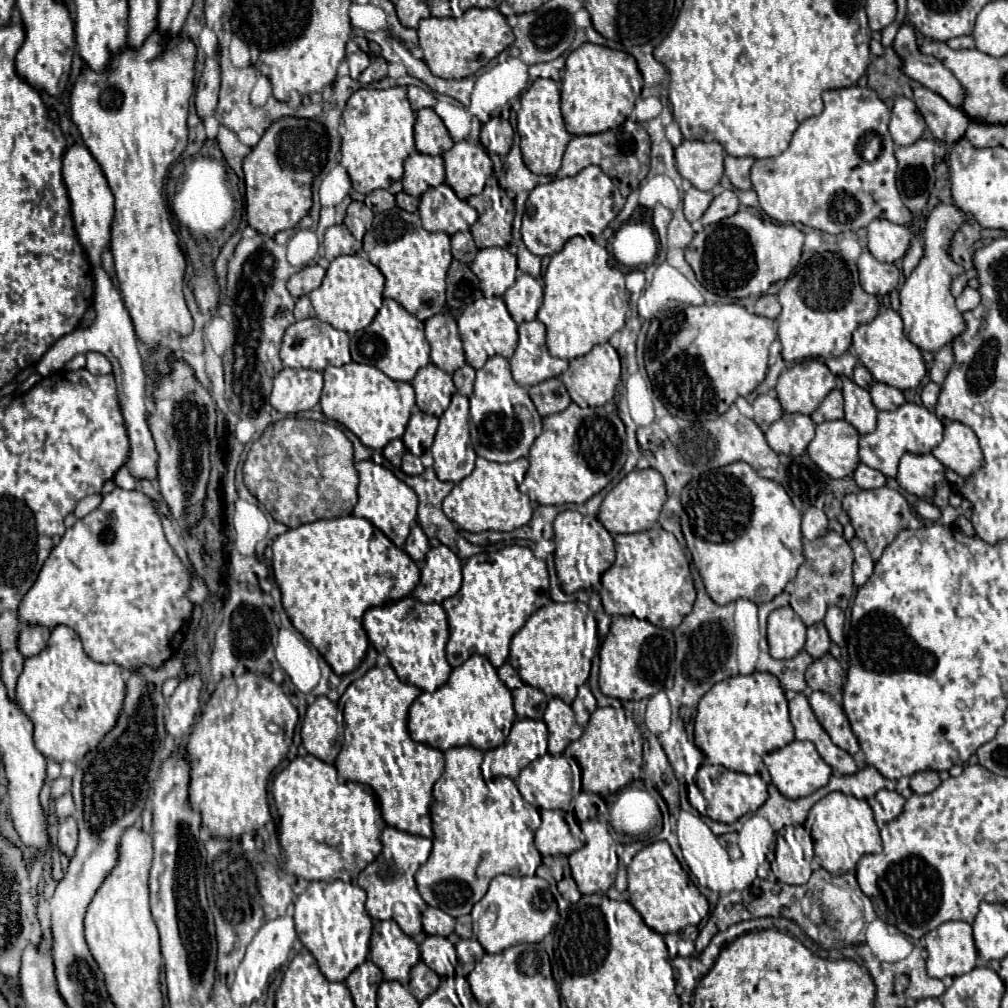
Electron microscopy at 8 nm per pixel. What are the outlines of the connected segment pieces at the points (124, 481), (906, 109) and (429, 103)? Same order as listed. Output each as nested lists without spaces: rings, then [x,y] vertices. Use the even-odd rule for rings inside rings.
[[[126,465],[118,469],[118,473],[114,475],[114,483],[118,487],[122,487],[122,489],[136,489],[136,479],[130,475],[130,471],[128,471]]]
[[[898,97],[892,107],[890,119],[890,135],[896,145],[912,145],[916,143],[926,129],[924,119],[920,117],[912,99]]]
[[[408,87],[408,99],[414,111],[420,111],[424,107],[434,107],[436,105],[436,97],[420,87]]]

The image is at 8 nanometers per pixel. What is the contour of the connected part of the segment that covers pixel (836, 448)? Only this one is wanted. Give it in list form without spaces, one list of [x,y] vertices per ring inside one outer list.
[[[844,419],[816,425],[816,435],[808,445],[810,459],[832,479],[844,479],[860,463],[858,431]]]

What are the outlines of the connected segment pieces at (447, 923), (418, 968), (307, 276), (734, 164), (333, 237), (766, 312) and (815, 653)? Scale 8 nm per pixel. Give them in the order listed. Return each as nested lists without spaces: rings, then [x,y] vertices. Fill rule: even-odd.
[[[428,907],[424,913],[422,913],[422,927],[428,935],[442,935],[442,937],[448,937],[452,931],[454,931],[454,919],[444,913],[442,909],[436,909],[436,907]]]
[[[418,961],[410,971],[408,989],[418,1001],[424,1001],[428,995],[432,995],[438,989],[438,983],[440,977],[428,965],[424,965],[424,961]]]
[[[308,265],[308,267],[304,267],[302,271],[298,271],[298,273],[294,273],[290,277],[290,281],[288,281],[290,295],[294,299],[298,299],[302,295],[308,295],[310,291],[314,291],[314,289],[320,287],[324,275],[326,275],[326,269],[320,267],[320,265]]]
[[[726,155],[724,159],[724,173],[726,177],[730,179],[730,183],[736,187],[736,189],[752,189],[752,183],[750,183],[750,169],[754,165],[754,159],[752,157],[742,157],[742,159],[736,159],[736,157],[730,157]]]
[[[334,225],[324,235],[324,257],[334,261],[338,255],[352,255],[362,249],[362,241],[358,241],[344,225]]]
[[[762,295],[756,301],[756,315],[768,317],[768,319],[776,319],[780,315],[780,303],[778,303],[776,295]]]
[[[820,623],[820,625],[812,625],[808,627],[808,637],[806,637],[806,651],[814,657],[814,659],[820,659],[822,655],[828,653],[832,641],[828,637],[828,631],[826,627]]]

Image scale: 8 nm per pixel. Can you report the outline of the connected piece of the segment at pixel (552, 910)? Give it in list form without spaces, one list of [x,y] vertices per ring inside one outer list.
[[[498,875],[490,881],[488,893],[474,905],[474,937],[486,953],[500,953],[516,943],[540,943],[560,920],[558,903],[540,877],[512,877]]]

